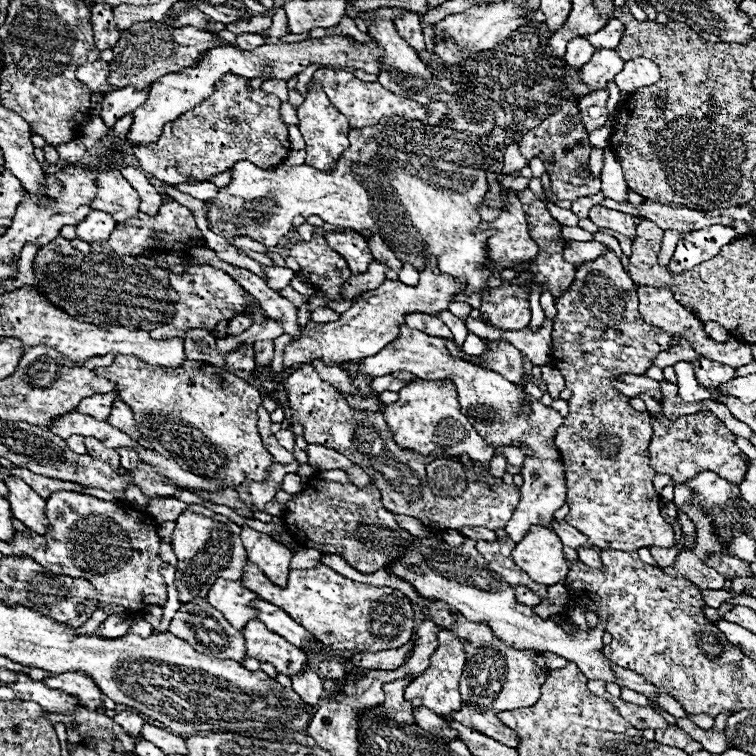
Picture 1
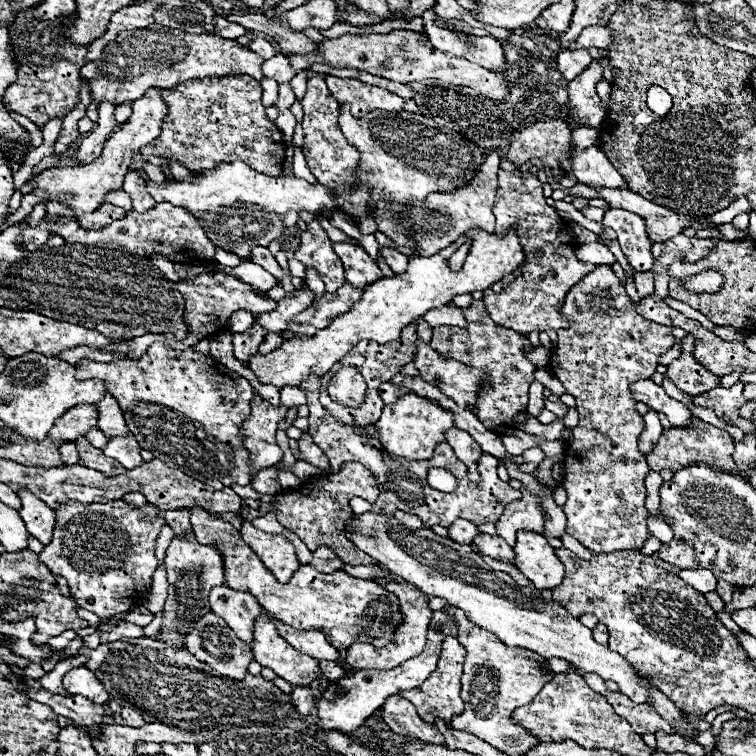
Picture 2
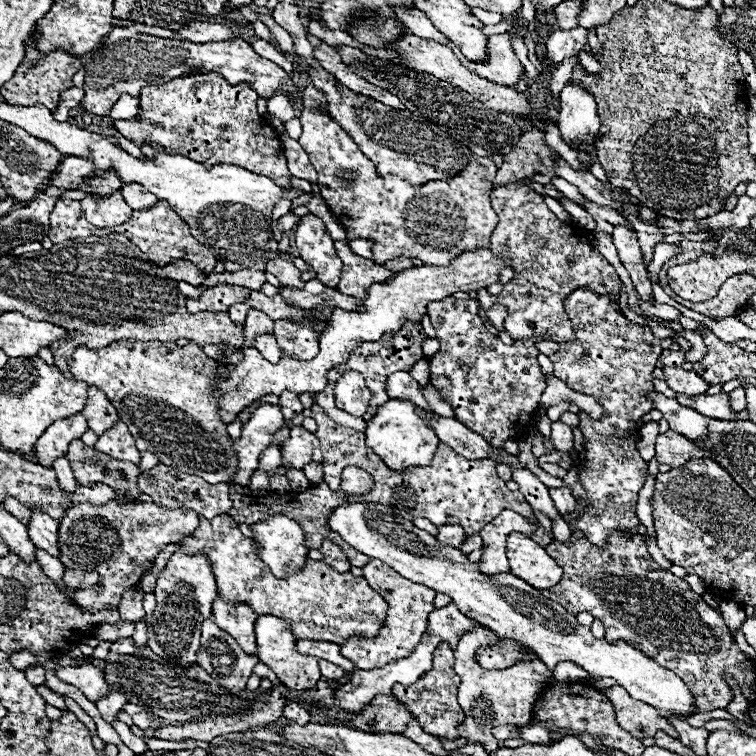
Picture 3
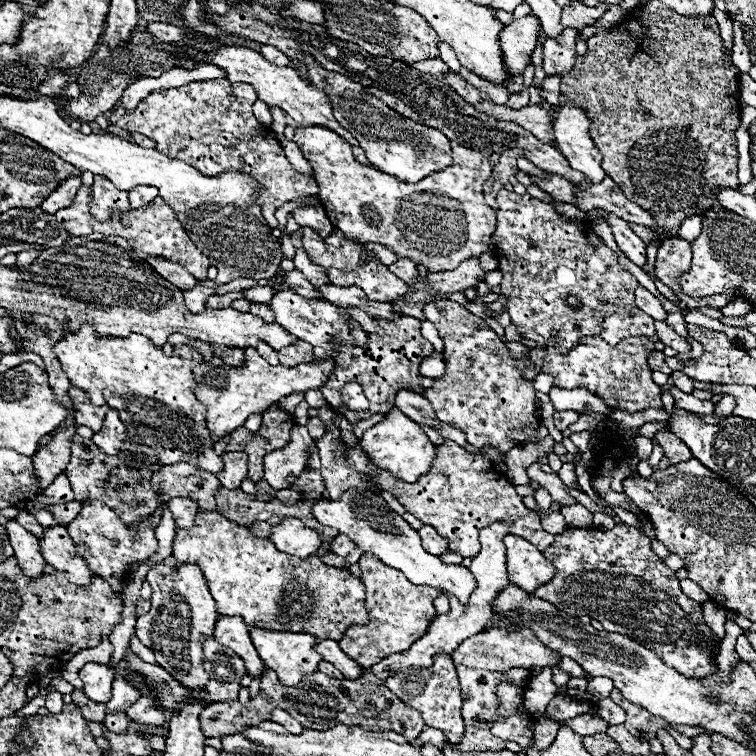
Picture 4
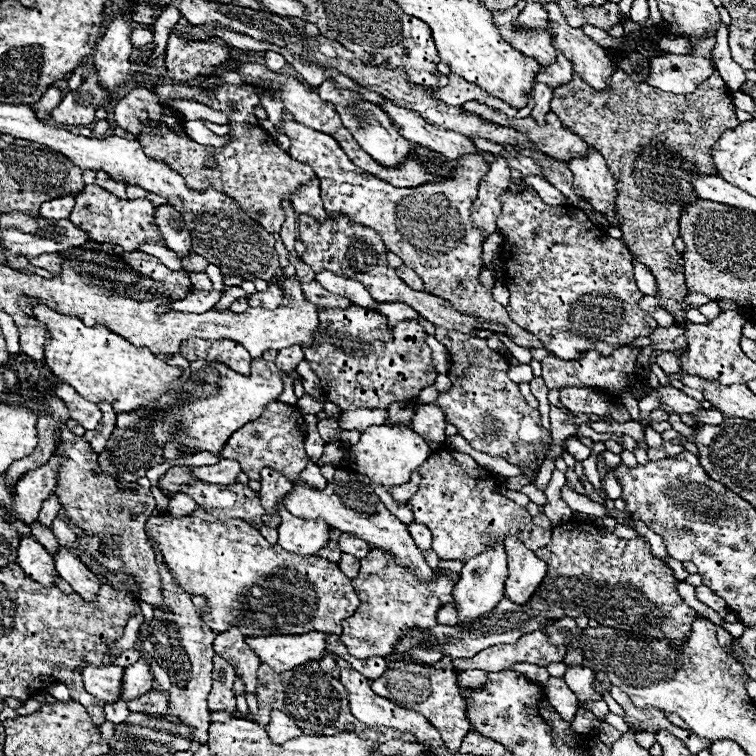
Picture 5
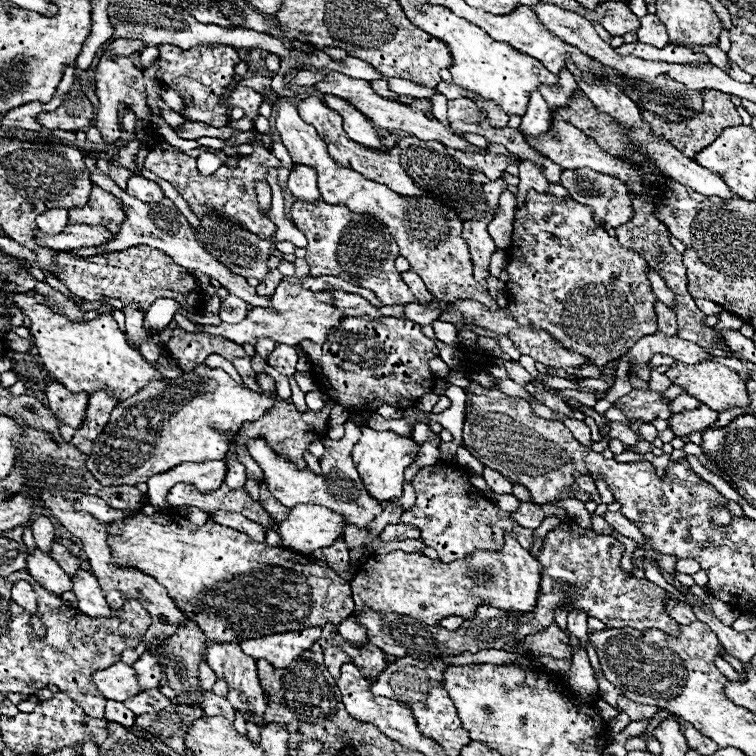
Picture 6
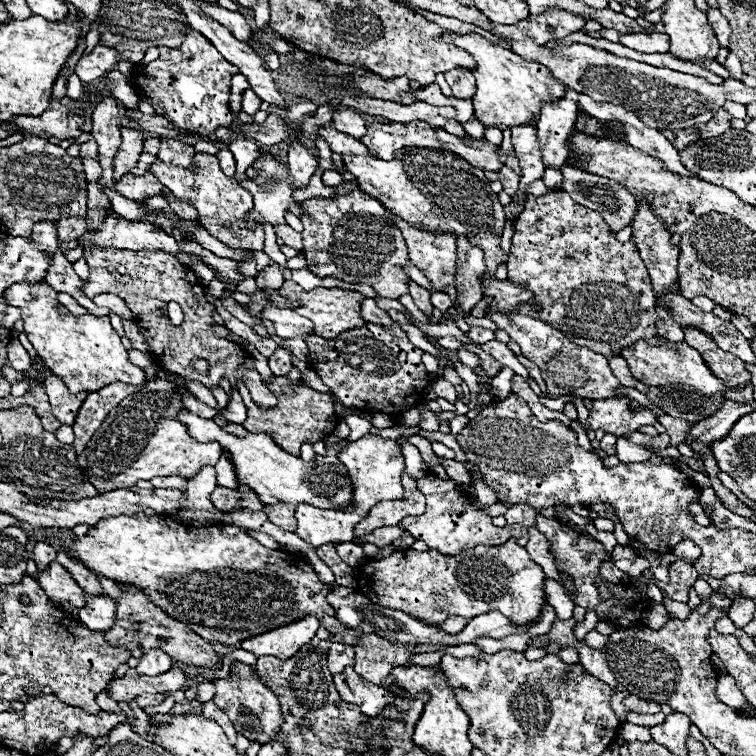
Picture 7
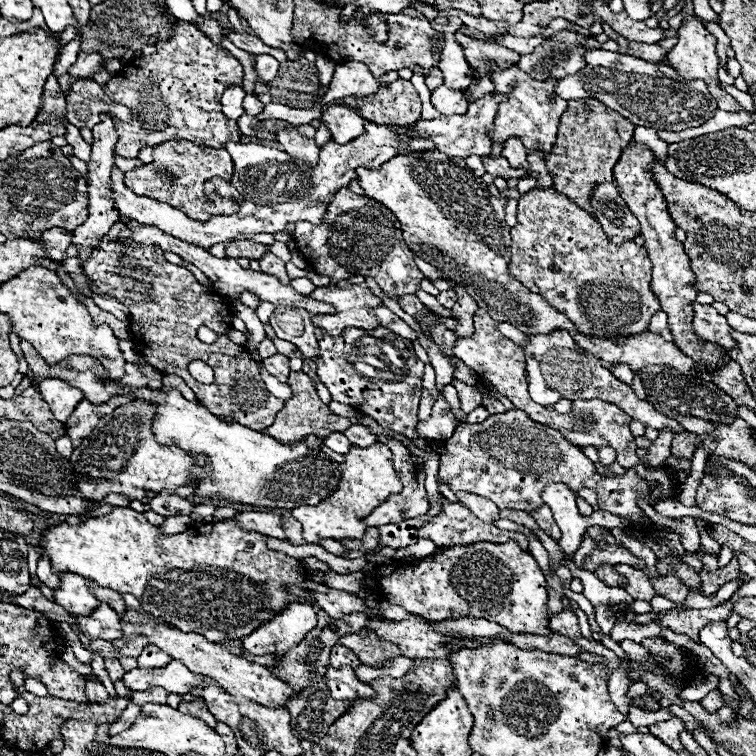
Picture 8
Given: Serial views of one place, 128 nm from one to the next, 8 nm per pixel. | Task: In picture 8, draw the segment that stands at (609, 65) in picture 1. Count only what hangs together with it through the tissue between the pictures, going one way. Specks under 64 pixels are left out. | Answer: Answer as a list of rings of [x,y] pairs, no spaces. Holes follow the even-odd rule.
[[[602,182],[594,186],[590,196],[590,204],[594,208],[594,216],[598,224],[604,228],[606,236],[620,244],[622,240],[632,240],[640,234],[638,220],[626,208],[626,202],[620,198],[620,190],[616,182]]]

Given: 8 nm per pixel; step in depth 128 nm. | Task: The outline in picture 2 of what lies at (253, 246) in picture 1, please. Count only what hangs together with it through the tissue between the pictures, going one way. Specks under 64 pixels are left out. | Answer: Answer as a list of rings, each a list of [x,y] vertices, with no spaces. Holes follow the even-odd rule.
[[[254,246],[250,256],[252,256],[252,262],[256,262],[256,264],[264,266],[264,268],[266,268],[270,274],[274,274],[276,278],[282,278],[284,270],[278,266],[276,258],[270,254],[270,250],[268,250],[268,248],[264,248],[264,246]]]

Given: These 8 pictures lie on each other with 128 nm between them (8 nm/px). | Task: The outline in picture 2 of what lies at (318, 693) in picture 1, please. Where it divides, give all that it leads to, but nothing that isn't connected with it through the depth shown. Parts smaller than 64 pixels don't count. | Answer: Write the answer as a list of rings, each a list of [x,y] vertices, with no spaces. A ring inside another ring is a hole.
[[[294,686],[292,688],[292,700],[296,704],[296,710],[300,718],[306,718],[314,706],[314,694],[310,686]]]

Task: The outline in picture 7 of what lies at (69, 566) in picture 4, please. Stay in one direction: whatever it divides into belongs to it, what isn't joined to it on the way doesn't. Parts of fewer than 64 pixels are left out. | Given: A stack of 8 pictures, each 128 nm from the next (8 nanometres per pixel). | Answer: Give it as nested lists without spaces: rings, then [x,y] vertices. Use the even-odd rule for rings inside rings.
[[[86,594],[86,604],[80,608],[80,620],[90,630],[110,630],[114,626],[114,612],[116,606],[110,596]]]

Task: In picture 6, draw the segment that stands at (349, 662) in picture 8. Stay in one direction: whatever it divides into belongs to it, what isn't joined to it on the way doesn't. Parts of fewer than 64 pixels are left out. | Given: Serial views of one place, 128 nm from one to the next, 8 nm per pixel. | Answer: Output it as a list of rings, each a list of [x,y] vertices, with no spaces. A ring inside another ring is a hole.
[[[326,648],[324,650],[324,664],[328,668],[328,672],[338,678],[340,676],[340,666],[346,664],[346,662],[352,662],[350,656],[346,656],[346,652],[342,652],[340,648]]]

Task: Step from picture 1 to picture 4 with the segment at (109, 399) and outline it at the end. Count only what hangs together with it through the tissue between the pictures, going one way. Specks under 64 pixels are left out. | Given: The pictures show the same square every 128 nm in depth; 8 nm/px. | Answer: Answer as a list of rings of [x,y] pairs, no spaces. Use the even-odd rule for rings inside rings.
[[[76,424],[58,430],[48,444],[38,448],[34,460],[36,476],[40,480],[40,488],[48,488],[54,482],[54,476],[66,470],[70,460],[70,440],[76,434]]]

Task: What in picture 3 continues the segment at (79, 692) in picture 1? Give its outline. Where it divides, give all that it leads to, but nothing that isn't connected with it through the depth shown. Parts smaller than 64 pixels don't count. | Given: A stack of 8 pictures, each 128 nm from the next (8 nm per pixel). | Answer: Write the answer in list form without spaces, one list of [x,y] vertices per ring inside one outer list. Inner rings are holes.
[[[82,664],[78,668],[58,668],[56,670],[56,676],[60,680],[64,680],[66,684],[72,684],[76,686],[88,700],[96,702],[100,700],[102,696],[108,696],[110,694],[110,688],[102,676],[102,670],[98,670],[96,666],[92,664]]]

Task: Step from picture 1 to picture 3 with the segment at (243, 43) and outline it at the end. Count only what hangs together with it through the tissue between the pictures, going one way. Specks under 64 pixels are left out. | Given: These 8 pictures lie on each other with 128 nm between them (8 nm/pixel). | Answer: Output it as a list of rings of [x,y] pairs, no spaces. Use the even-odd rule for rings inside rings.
[[[258,40],[256,44],[252,44],[254,46],[254,50],[258,52],[258,54],[262,54],[264,58],[268,58],[268,60],[274,60],[278,66],[282,66],[286,72],[292,72],[294,68],[292,68],[292,62],[288,60],[288,58],[284,58],[284,54],[276,48],[276,46],[272,46],[270,42],[266,42],[266,40]]]

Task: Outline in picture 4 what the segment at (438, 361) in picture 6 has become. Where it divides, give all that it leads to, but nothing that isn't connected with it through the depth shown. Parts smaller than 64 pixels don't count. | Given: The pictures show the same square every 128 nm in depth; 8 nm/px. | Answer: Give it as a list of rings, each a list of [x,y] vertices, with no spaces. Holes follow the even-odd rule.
[[[428,320],[422,321],[420,332],[426,340],[432,342],[432,345],[438,352],[442,352],[442,346],[444,346],[444,344],[442,344],[442,338],[439,336],[438,330],[436,330],[432,322],[428,322]]]

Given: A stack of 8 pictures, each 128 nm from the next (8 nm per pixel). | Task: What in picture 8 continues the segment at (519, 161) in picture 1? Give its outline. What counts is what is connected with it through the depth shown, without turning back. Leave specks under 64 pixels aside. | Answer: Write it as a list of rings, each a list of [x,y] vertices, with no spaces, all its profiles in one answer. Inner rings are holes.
[[[534,188],[526,194],[520,196],[518,200],[518,224],[512,228],[512,260],[508,264],[508,270],[510,274],[520,280],[524,286],[532,288],[534,292],[538,292],[550,306],[554,306],[560,314],[568,316],[568,320],[578,328],[578,332],[582,332],[584,336],[596,336],[596,338],[624,338],[624,336],[634,336],[634,334],[642,334],[648,330],[650,326],[650,318],[660,310],[660,304],[658,304],[658,298],[652,294],[650,290],[650,272],[652,272],[652,264],[646,256],[646,250],[644,248],[638,248],[634,240],[626,240],[622,244],[614,244],[608,240],[608,236],[604,234],[604,230],[598,226],[596,218],[590,216],[586,210],[578,208],[572,200],[568,200],[564,194],[556,192],[554,188]]]

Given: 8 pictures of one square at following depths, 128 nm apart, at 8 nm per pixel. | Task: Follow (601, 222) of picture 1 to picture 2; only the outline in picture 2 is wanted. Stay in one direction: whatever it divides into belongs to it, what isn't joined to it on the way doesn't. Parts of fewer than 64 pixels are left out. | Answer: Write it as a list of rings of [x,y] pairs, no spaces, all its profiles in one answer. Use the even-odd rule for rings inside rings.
[[[610,208],[604,212],[602,224],[618,234],[620,248],[634,270],[648,272],[652,268],[652,252],[650,252],[652,242],[646,236],[644,220],[640,216],[628,210]]]

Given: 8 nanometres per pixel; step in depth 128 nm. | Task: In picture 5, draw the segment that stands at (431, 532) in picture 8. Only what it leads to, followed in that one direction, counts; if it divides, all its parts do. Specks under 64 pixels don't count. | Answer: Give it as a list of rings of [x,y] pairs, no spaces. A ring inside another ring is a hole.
[[[436,450],[420,468],[418,492],[408,500],[408,508],[414,512],[414,520],[426,524],[432,530],[432,548],[442,560],[470,560],[478,556],[494,540],[502,542],[504,536],[514,534],[530,550],[538,550],[550,542],[550,530],[542,530],[532,522],[532,516],[524,506],[506,498],[500,490],[500,482],[492,472],[476,464],[468,454],[448,450]]]

